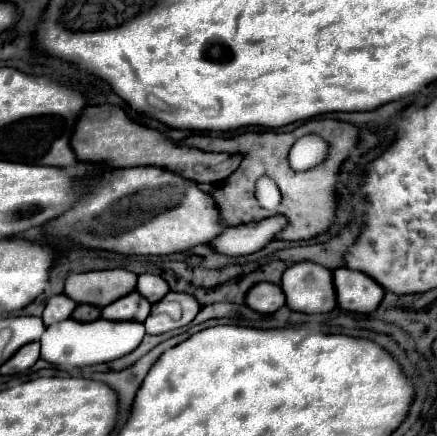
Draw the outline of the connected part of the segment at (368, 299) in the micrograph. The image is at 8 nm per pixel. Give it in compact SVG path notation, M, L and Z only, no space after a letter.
M347 267L333 271L333 283L337 287L337 305L353 313L373 313L385 295L383 287L371 277Z

